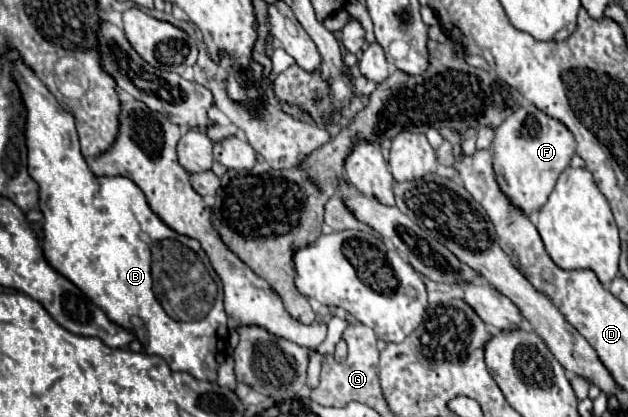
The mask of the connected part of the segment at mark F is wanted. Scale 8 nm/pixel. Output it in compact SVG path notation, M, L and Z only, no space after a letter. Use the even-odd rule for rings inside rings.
M526 103L496 129L492 153L494 173L500 189L516 207L530 215L546 203L558 175L570 165L570 159L576 153L576 139L572 131L564 127L564 123L552 119L550 115L544 115L532 103Z

